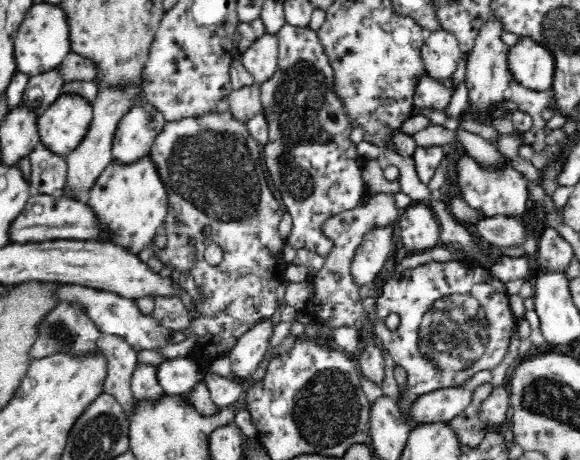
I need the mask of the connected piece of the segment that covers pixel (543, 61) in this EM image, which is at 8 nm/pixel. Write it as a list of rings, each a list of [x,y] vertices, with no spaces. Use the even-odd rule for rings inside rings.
[[[531,36],[521,37],[510,48],[508,59],[511,75],[523,86],[535,91],[553,86],[557,61],[549,46]]]

